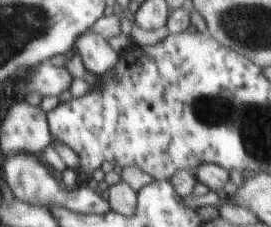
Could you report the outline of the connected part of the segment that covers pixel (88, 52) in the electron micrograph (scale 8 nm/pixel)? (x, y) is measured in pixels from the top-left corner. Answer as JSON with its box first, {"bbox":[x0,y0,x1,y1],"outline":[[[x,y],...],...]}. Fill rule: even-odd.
{"bbox":[74,32,119,77],"outline":[[[88,32],[81,34],[76,38],[74,48],[78,51],[86,72],[91,72],[101,77],[108,70],[115,68],[114,64],[116,64],[119,54],[116,54],[98,34]]]}

